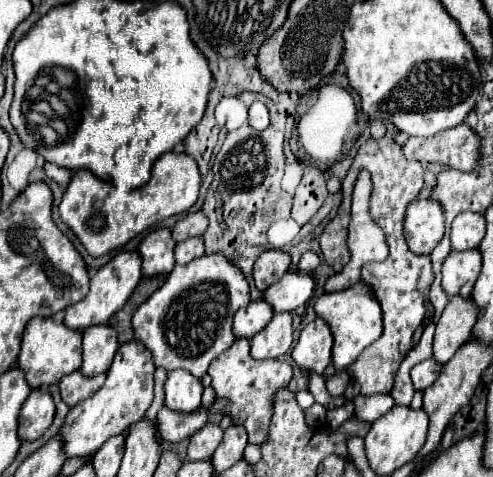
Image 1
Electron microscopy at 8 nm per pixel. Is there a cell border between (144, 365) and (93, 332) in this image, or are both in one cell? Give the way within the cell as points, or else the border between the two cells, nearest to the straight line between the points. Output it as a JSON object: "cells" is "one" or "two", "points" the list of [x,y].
{"cells":"two","points":[[106,373],[108,373],[110,366],[112,366],[113,364],[115,353],[118,351],[119,345]]}

